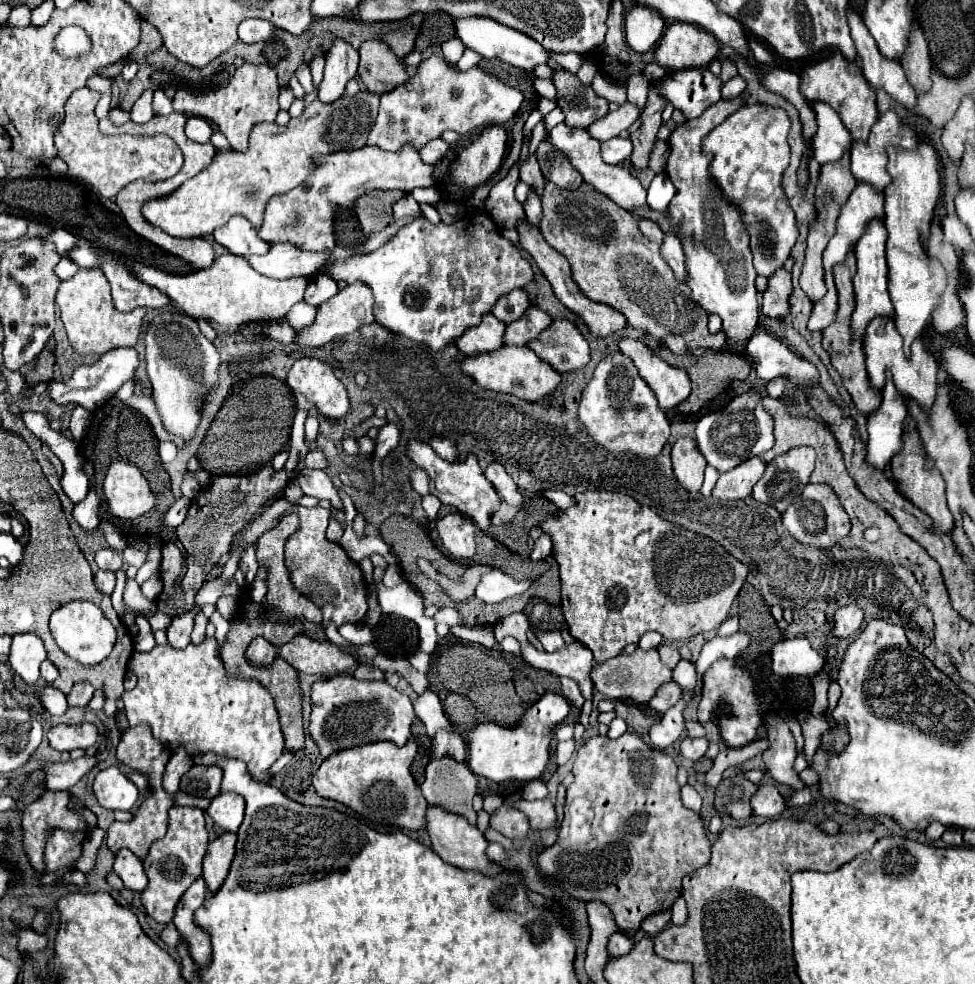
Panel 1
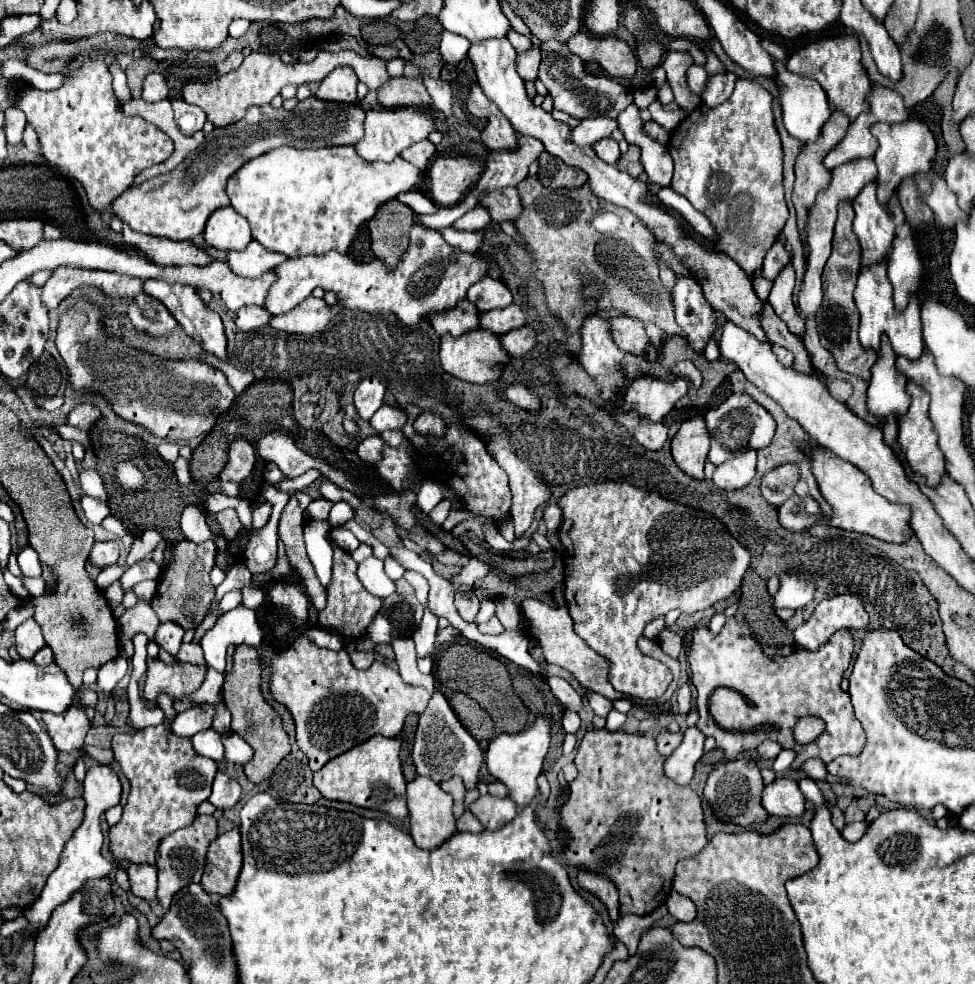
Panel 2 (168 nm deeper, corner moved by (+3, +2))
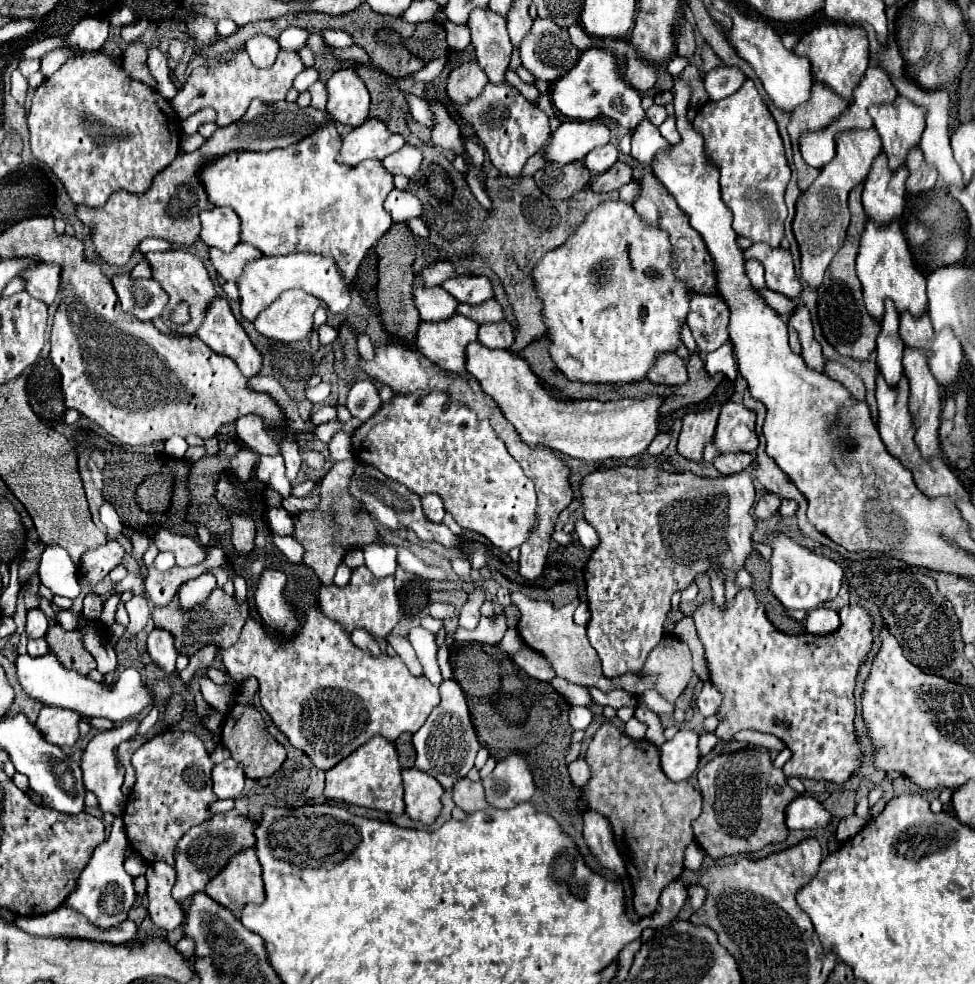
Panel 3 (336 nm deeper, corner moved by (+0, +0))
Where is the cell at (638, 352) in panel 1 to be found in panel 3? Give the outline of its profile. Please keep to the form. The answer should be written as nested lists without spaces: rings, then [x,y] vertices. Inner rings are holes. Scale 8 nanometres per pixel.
[[[474,342],[466,348],[466,360],[468,372],[480,382],[482,392],[500,406],[506,420],[512,422],[520,438],[530,446],[546,446],[580,460],[630,458],[646,452],[648,444],[658,434],[660,408],[666,402],[664,396],[622,402],[558,400],[544,388],[526,360],[512,356],[508,350],[490,350]]]

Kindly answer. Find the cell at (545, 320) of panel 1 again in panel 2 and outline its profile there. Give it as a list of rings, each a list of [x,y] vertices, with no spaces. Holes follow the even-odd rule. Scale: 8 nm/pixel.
[[[511,304],[511,306],[501,308],[501,310],[481,312],[479,324],[481,324],[481,328],[491,330],[493,334],[505,334],[513,328],[525,326],[525,314],[517,304]]]

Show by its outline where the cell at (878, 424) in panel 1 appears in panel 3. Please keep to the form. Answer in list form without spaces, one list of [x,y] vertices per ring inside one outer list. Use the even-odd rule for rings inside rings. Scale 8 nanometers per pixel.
[[[890,300],[886,304],[884,320],[880,326],[882,326],[882,332],[878,336],[876,364],[878,364],[878,370],[884,376],[886,384],[898,384],[900,378],[904,376],[904,368],[902,368],[904,344],[898,334],[898,314]]]

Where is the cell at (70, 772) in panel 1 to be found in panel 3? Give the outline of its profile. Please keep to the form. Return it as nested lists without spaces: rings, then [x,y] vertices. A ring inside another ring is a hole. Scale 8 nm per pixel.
[[[168,730],[152,740],[144,742],[132,756],[132,766],[136,770],[136,784],[132,788],[132,794],[128,796],[126,808],[124,808],[124,828],[130,842],[130,848],[140,854],[148,864],[152,862],[166,862],[174,864],[174,846],[176,840],[180,840],[192,826],[204,822],[210,818],[208,806],[216,800],[212,792],[212,768],[214,762],[210,760],[204,742],[194,732],[182,732],[182,730]]]

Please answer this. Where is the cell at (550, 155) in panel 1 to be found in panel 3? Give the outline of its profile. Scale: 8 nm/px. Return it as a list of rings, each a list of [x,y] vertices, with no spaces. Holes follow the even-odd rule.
[[[582,160],[570,164],[546,164],[542,170],[534,174],[538,188],[552,200],[572,198],[590,182],[590,178],[592,174],[588,172]]]

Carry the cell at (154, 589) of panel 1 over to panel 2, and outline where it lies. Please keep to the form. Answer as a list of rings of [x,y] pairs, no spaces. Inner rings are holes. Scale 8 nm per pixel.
[[[141,560],[127,568],[127,572],[121,576],[121,582],[125,588],[133,588],[141,580],[157,580],[161,574],[161,568],[153,560]]]

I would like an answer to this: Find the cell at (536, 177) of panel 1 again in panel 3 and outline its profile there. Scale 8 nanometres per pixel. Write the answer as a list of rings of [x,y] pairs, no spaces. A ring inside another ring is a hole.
[[[464,64],[456,68],[448,78],[448,96],[462,104],[466,100],[474,100],[474,96],[480,96],[480,90],[488,84],[488,78],[484,76],[484,70],[476,64]]]

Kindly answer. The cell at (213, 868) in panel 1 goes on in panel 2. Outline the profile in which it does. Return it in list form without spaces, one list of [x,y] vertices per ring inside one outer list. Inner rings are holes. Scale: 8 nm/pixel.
[[[231,830],[221,834],[207,852],[205,874],[201,886],[209,894],[229,896],[237,886],[237,876],[241,872],[243,852],[241,852],[241,834]]]

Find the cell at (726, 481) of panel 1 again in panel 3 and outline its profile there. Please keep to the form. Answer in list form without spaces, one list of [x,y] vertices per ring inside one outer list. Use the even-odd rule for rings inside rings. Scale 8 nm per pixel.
[[[720,454],[714,460],[714,468],[724,476],[732,476],[744,472],[752,464],[752,460],[752,454]]]

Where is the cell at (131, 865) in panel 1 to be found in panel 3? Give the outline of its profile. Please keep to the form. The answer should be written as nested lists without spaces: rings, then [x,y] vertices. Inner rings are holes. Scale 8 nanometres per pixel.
[[[164,862],[150,864],[146,870],[146,880],[148,880],[146,888],[148,912],[152,922],[164,930],[178,928],[184,920],[184,912],[180,904],[170,896],[170,888],[174,884],[174,868]]]

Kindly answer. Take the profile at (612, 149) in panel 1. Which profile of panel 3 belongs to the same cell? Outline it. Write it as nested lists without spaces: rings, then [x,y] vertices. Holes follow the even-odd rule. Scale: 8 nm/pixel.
[[[606,144],[606,146],[600,146],[600,148],[594,148],[586,158],[586,168],[592,172],[592,174],[602,174],[606,172],[614,162],[618,160],[618,148],[614,144]]]

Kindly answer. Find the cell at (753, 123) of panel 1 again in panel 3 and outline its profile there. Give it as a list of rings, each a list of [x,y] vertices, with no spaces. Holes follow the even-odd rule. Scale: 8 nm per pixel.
[[[766,248],[764,254],[756,256],[766,270],[766,286],[774,292],[780,292],[788,298],[796,298],[802,290],[802,284],[796,278],[792,254],[784,248]],[[780,250],[780,256],[778,256]]]

